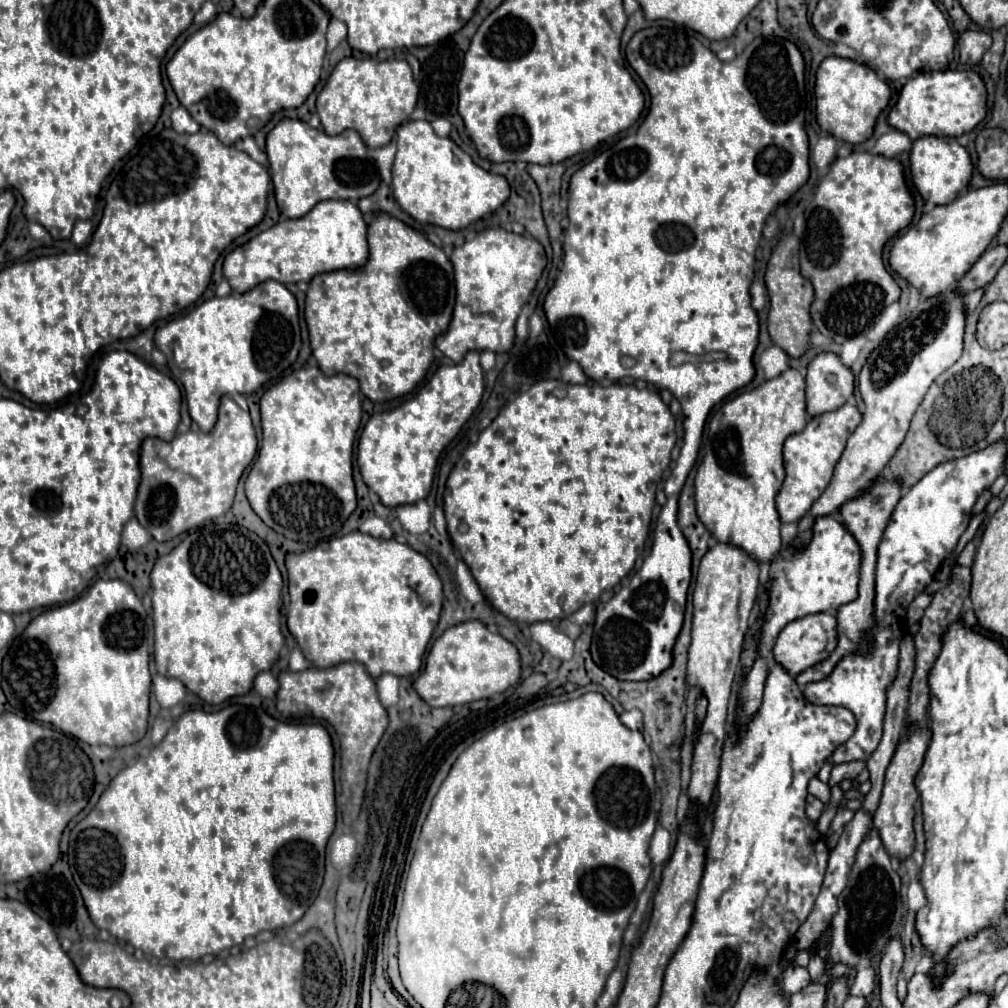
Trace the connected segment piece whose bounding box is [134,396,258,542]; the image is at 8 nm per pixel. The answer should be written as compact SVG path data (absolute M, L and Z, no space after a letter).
M222 396L220 410L218 410L218 422L212 428L212 432L202 432L202 430L192 432L190 430L184 434L176 434L170 442L160 440L160 438L146 438L142 442L142 448L140 448L142 480L140 480L138 494L136 494L134 516L158 542L172 540L180 536L182 532L202 526L206 520L222 516L224 512L230 510L238 480L244 468L254 460L256 450L258 450L258 440L256 440L250 414L242 410L230 396Z

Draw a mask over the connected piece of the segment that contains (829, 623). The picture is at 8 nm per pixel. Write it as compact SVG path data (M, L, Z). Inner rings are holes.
M818 612L818 614L808 614L804 618L792 620L776 638L774 644L774 660L790 674L796 676L800 672L804 672L806 668L816 666L816 662L822 662L832 650L836 648L836 618L832 614L826 612Z

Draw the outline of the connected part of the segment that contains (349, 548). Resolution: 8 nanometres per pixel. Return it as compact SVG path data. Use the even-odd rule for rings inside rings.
M354 530L300 554L286 554L286 570L290 590L286 624L312 666L328 668L348 660L362 662L372 678L384 672L410 676L420 670L422 656L442 610L442 582L424 554L394 538L384 540Z

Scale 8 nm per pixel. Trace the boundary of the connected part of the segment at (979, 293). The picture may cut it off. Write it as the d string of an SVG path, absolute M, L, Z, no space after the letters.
M978 288L966 295L965 299L965 313L968 316L971 312L975 310L975 308L980 303L984 293L983 288Z

